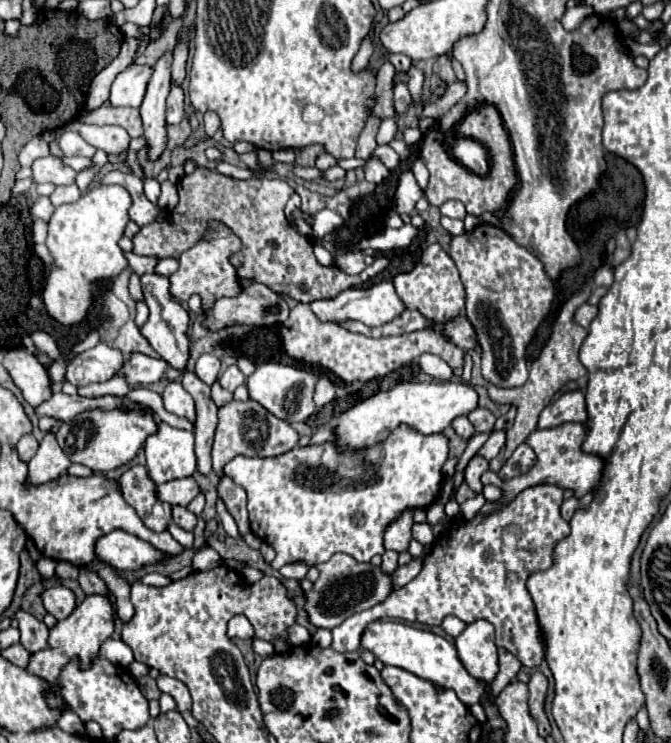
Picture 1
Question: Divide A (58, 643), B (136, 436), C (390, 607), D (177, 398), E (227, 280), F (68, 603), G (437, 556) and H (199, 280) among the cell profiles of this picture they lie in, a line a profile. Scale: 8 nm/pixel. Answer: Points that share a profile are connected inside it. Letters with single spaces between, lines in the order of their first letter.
A
B
C G
D
E H
F

